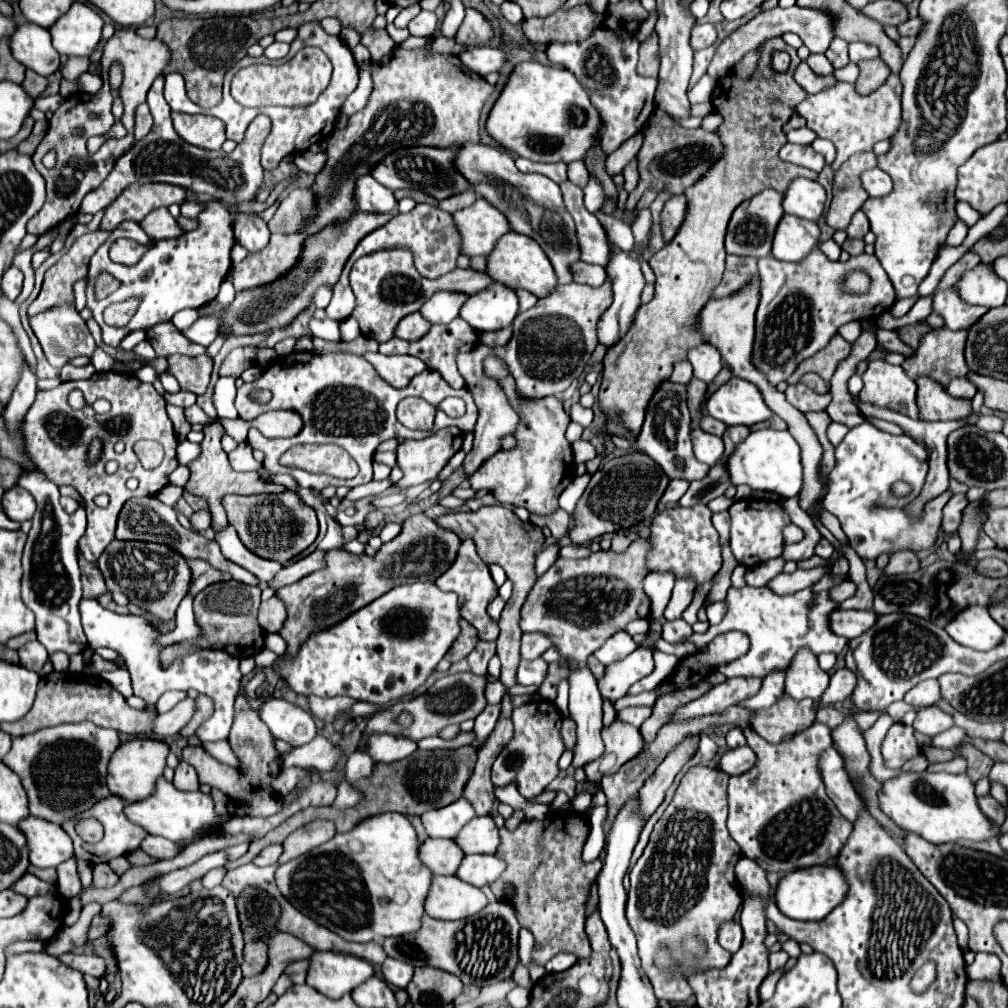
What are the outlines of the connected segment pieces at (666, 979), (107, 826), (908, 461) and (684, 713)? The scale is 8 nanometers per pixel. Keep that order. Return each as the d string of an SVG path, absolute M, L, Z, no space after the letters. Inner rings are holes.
M704 765L688 769L676 789L676 797L654 825L648 847L630 871L632 887L628 891L626 917L638 939L642 971L650 979L660 1001L684 1003L692 995L684 977L660 973L652 965L652 957L662 943L678 947L684 937L702 937L706 953L698 959L698 969L726 967L732 957L716 941L720 923L732 919L743 902L741 889L734 877L734 865L742 853L726 829L728 777L730 775L722 769Z
M110 795L110 797L106 797L106 799L102 799L102 801L96 801L96 805L92 807L92 809L88 809L88 811L84 811L84 813L80 813L76 819L84 819L84 817L94 817L94 819L98 819L102 825L104 825L104 837L102 837L102 841L98 841L98 843L94 843L94 845L88 845L88 843L84 843L78 835L76 835L76 831L74 831L74 819L68 819L68 821L64 821L62 823L62 829L70 835L70 839L74 841L74 855L76 855L76 859L86 859L88 863L92 863L92 865L96 865L96 863L108 863L110 859L114 859L114 857L120 857L120 855L126 855L126 853L130 853L130 851L136 851L138 847L140 847L140 841L148 835L140 825L136 825L136 823L132 823L132 821L128 821L126 817L124 817L124 801L120 799L120 797L116 797L116 795Z
M872 423L848 431L844 441L836 447L836 467L828 475L832 479L822 507L834 513L848 537L850 547L862 559L876 559L882 553L896 551L922 551L932 549L938 539L942 523L942 509L953 496L950 490L930 499L920 517L910 517L906 507L914 501L928 475L928 449L924 443L914 441L908 435L890 435L876 429ZM896 481L906 481L914 487L908 497L894 497L890 487Z
M736 677L736 679L728 679L722 685L710 689L708 693L704 693L702 697L690 701L688 705L680 707L674 715L674 719L670 722L682 721L690 719L690 717L698 717L698 715L708 715L708 713L720 713L726 707L736 705L738 701L752 697L760 691L760 677Z

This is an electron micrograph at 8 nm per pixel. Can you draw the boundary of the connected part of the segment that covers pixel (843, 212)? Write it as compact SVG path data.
M862 151L852 155L834 175L834 197L826 213L826 225L832 229L846 229L852 215L864 205L868 193L860 185L860 173L876 167L874 151Z

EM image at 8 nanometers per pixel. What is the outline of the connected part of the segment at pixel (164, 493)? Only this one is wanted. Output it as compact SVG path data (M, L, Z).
M168 484L156 494L156 497L162 503L169 506L173 506L183 495L183 492L184 492L183 488Z

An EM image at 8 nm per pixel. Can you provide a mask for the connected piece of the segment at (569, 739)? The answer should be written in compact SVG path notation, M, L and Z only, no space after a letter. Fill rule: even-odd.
M570 717L562 721L562 737L564 737L566 749L572 749L576 745L576 723Z

